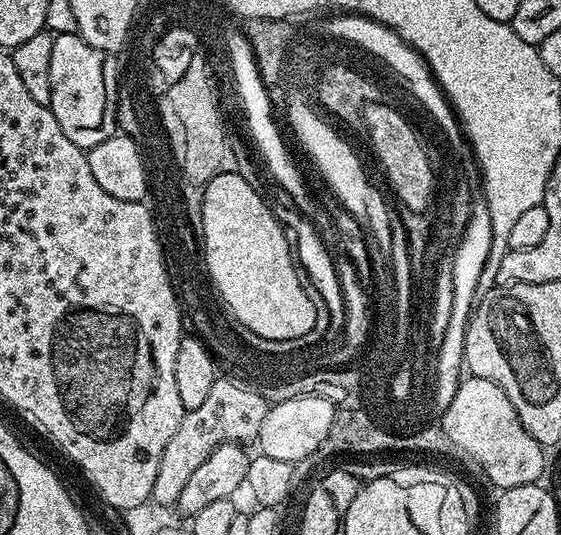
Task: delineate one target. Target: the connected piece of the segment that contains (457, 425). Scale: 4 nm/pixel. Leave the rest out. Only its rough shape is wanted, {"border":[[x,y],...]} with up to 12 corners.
{"border":[[465,376],[444,413],[452,446],[497,490],[541,480],[545,450],[506,391]]}

